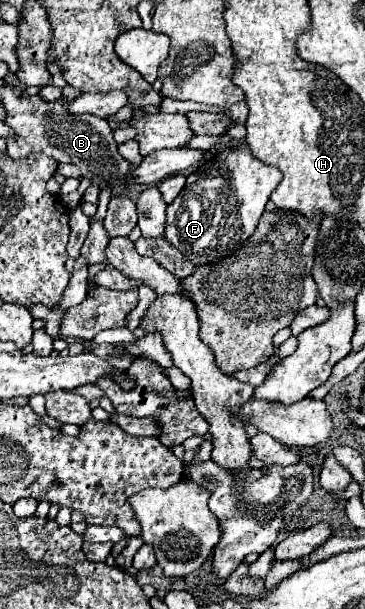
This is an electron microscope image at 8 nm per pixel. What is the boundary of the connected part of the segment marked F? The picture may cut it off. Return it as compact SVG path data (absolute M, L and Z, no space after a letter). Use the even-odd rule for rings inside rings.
M247 144L221 146L209 160L187 176L187 184L167 206L167 240L187 254L193 264L209 264L213 258L233 254L253 234L265 204L281 182L281 172L253 158ZM211 202L211 210L209 210Z

